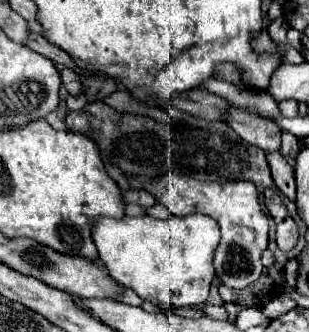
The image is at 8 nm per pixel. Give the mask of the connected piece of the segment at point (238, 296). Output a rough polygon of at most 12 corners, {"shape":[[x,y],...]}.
{"shape":[[269,216],[268,249],[276,264],[244,292],[220,286],[224,302],[264,306],[282,294],[284,264],[290,254],[276,248],[275,222]]}

